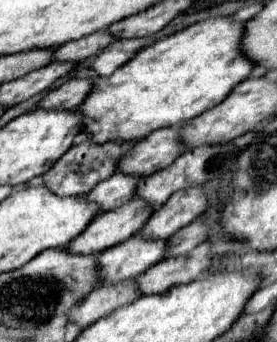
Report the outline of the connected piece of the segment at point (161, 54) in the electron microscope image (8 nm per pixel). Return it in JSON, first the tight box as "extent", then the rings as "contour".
{"extent":[76,16,254,144],"contour":[[[224,16],[224,18],[208,18],[202,22],[196,22],[172,36],[156,40],[152,46],[134,54],[124,66],[116,68],[112,76],[96,78],[92,92],[88,94],[84,104],[76,108],[76,112],[80,112],[82,116],[84,132],[88,132],[92,142],[96,144],[104,144],[112,140],[122,140],[122,142],[142,140],[158,128],[182,126],[184,122],[196,118],[198,114],[214,108],[254,68],[254,64],[248,62],[248,58],[242,58],[240,54],[238,44],[242,34],[244,34],[244,24],[238,24],[230,20],[228,16]]]}

